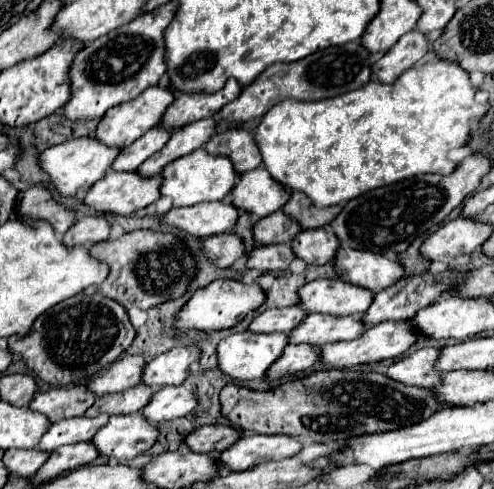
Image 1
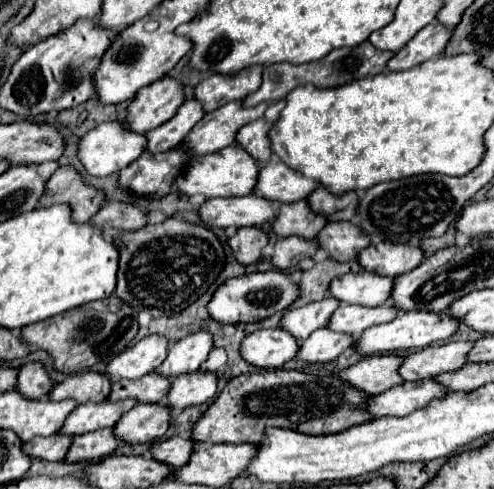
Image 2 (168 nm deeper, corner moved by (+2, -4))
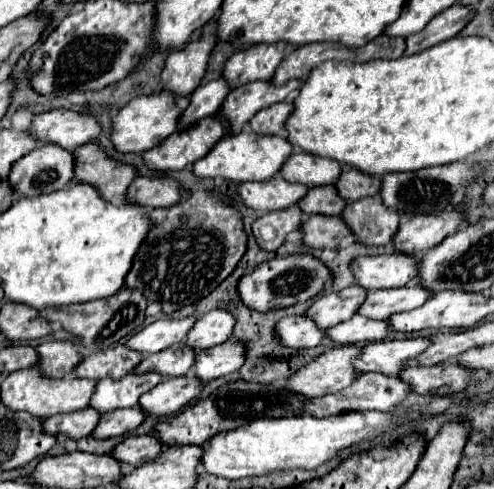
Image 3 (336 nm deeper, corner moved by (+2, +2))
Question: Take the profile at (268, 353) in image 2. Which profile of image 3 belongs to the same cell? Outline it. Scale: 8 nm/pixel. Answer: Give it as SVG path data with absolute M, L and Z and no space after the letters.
M285 316L275 326L277 336L291 348L313 348L327 338L327 330L319 328L311 318Z

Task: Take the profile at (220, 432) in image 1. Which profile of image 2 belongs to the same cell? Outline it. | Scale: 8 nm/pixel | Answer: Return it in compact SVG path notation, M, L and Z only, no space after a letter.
M179 436L151 446L153 458L173 468L185 466L191 458L191 452L195 452L195 442L189 438L179 438Z

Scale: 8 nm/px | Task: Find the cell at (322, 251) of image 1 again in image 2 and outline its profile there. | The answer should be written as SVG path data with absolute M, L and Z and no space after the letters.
M331 222L315 236L315 244L319 250L325 250L329 258L349 262L359 250L363 250L363 246L369 246L369 240L353 222Z

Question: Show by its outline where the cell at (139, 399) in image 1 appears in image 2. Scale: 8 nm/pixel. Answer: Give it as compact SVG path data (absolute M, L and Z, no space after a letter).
M151 372L139 380L113 382L107 400L121 402L127 398L135 398L141 404L157 404L165 400L167 388L169 388L169 380L163 376L155 376L155 372Z

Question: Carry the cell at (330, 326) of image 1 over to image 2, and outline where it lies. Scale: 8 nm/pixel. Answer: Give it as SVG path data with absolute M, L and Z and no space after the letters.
M341 304L327 328L333 332L341 332L341 334L349 334L349 336L359 336L365 328L377 326L377 324L385 324L389 320L393 320L397 316L395 308L387 306L379 306L379 308L359 308L359 306L349 306L349 304Z

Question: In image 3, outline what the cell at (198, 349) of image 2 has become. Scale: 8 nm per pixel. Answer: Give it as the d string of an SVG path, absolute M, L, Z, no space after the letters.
M211 310L197 320L189 332L187 346L195 350L205 350L217 344L223 344L231 338L235 318L227 310Z

